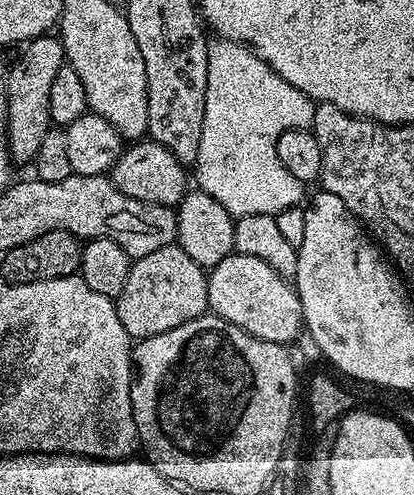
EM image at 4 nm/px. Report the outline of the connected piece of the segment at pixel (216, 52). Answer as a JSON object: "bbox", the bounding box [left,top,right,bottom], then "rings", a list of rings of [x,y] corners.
{"bbox":[195,39,317,219],"rings":[[[213,39],[209,42],[209,50],[207,51],[207,91],[205,92],[205,114],[203,115],[203,139],[199,139],[199,159],[195,166],[195,185],[200,192],[211,195],[211,199],[215,199],[215,203],[223,203],[223,207],[235,219],[238,217],[246,217],[247,215],[267,215],[278,214],[282,209],[286,208],[287,200],[281,193],[261,193],[261,189],[257,185],[253,185],[257,181],[257,176],[261,173],[260,161],[265,165],[273,165],[277,160],[277,152],[275,151],[275,143],[279,139],[279,135],[283,135],[283,131],[291,131],[292,129],[309,129],[315,119],[315,111],[317,105],[307,95],[303,95],[303,91],[299,91],[299,87],[291,87],[291,83],[287,83],[287,79],[283,79],[273,70],[263,59],[259,59],[259,55],[253,52],[248,45],[239,41],[227,41],[224,39]]]}

